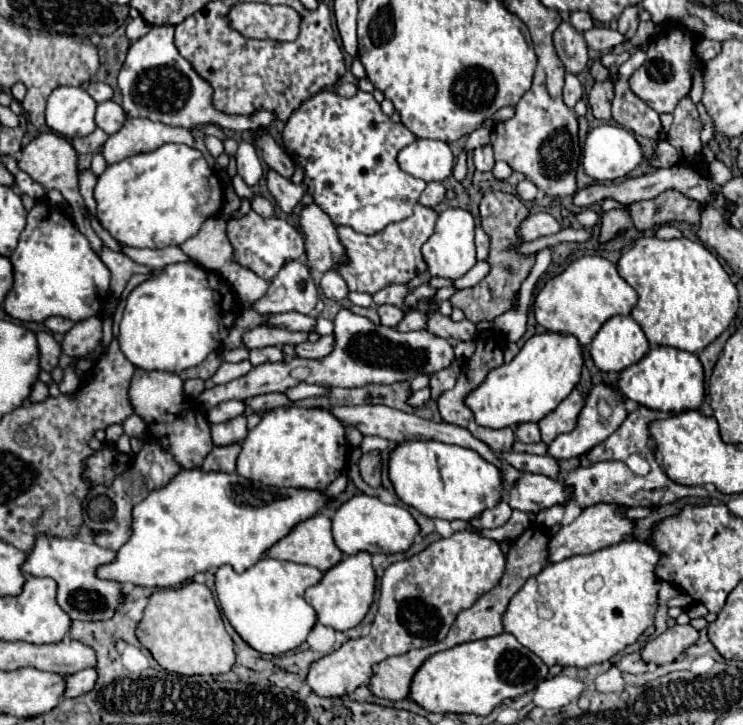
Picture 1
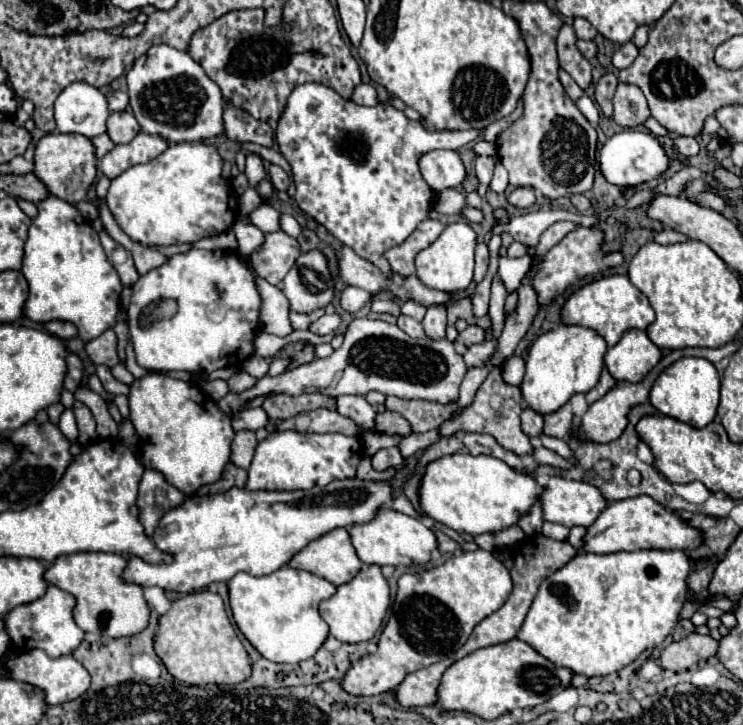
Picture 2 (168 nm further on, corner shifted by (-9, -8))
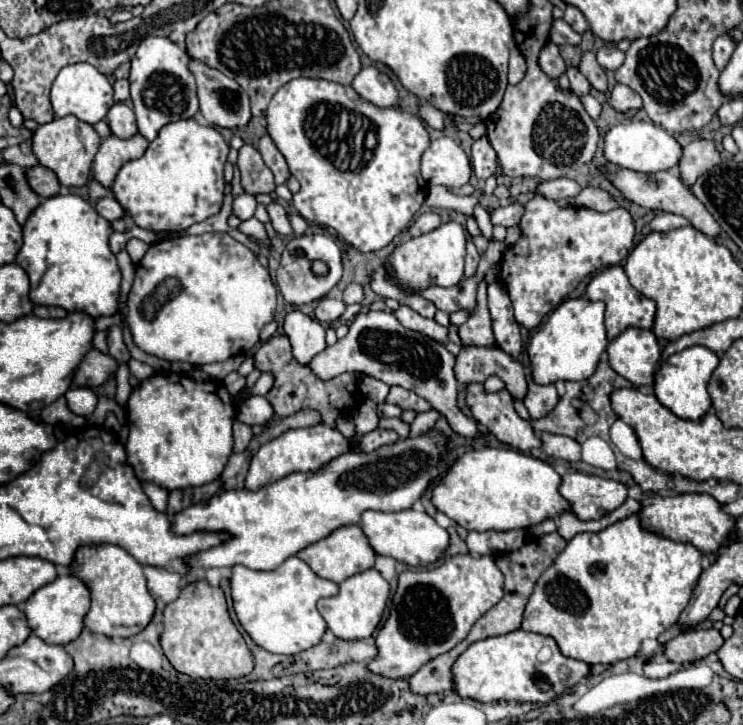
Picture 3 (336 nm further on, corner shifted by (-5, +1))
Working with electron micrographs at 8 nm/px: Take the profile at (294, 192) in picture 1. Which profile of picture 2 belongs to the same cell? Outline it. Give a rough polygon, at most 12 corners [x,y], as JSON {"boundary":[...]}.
{"boundary":[[276,164],[268,174],[274,188],[286,191],[291,184],[289,175]]}

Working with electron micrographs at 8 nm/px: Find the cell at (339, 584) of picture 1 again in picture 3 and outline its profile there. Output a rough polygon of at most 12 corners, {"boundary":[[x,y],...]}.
{"boundary":[[376,569],[340,583],[318,601],[340,639],[366,639],[390,595]]}

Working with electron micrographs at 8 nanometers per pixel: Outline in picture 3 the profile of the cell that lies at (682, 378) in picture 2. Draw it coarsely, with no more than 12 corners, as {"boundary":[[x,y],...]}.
{"boundary":[[688,347],[654,379],[658,401],[680,419],[700,419],[720,359]]}

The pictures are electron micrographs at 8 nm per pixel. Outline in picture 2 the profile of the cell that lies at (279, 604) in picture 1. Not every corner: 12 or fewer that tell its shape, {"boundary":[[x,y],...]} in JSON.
{"boundary":[[290,566],[238,572],[230,606],[272,662],[312,658],[336,586]]}

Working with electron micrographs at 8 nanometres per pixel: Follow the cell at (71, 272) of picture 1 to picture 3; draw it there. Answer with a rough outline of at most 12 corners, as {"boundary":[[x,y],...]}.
{"boundary":[[78,195],[44,199],[16,263],[30,299],[118,311],[110,223]]}

